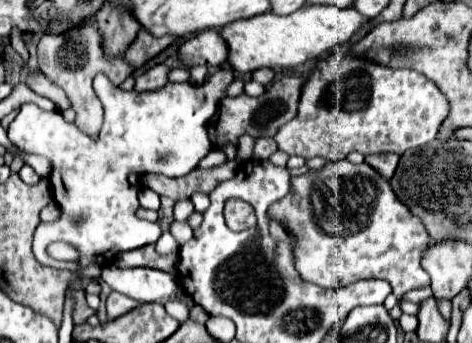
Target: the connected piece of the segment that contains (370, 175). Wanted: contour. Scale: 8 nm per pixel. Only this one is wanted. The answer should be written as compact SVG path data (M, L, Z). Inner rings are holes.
M335 161L319 171L307 171L305 175L293 177L291 183L291 193L271 207L271 217L281 219L295 235L295 269L305 281L337 289L359 279L385 279L393 287L397 299L411 289L429 287L427 271L421 267L421 257L431 247L429 233L425 225L395 197L389 179L379 177L371 165Z

